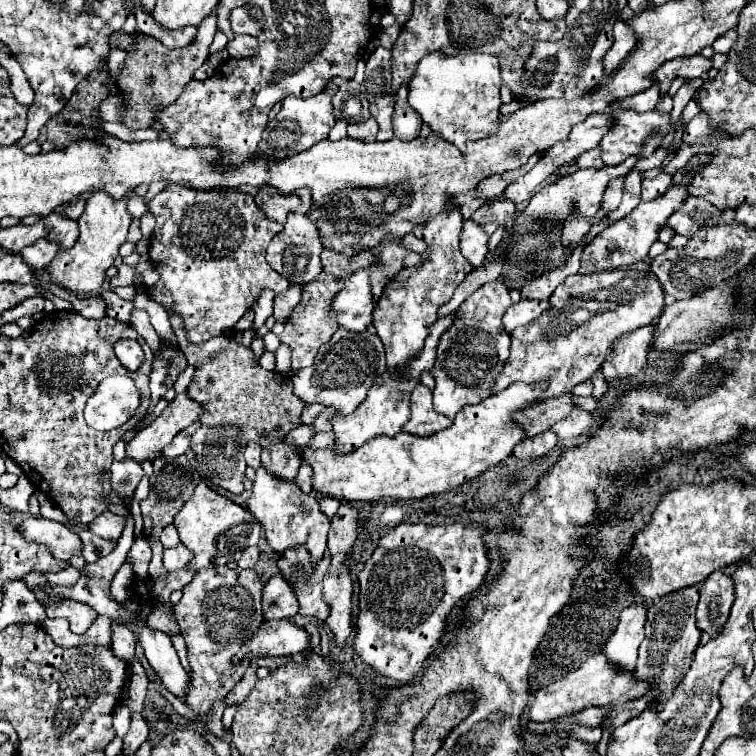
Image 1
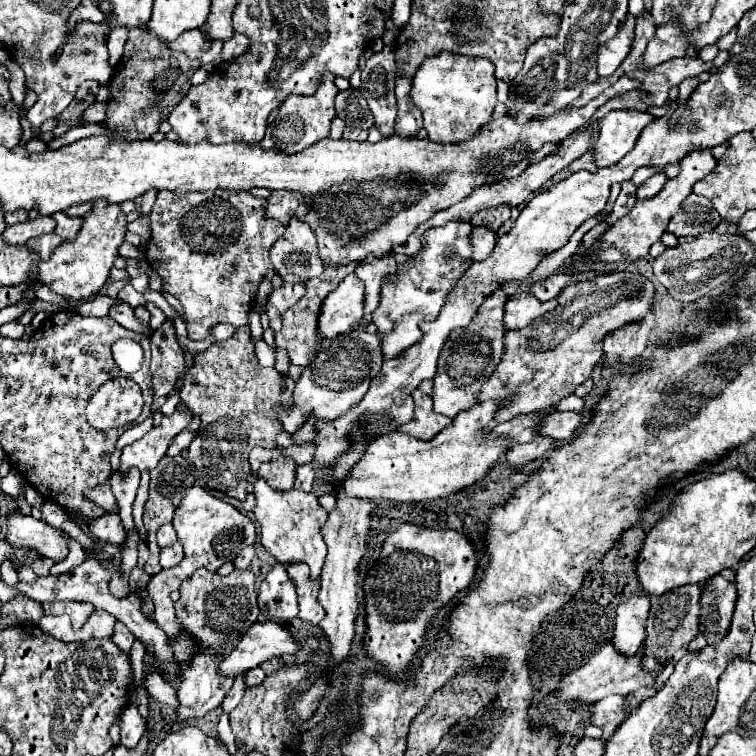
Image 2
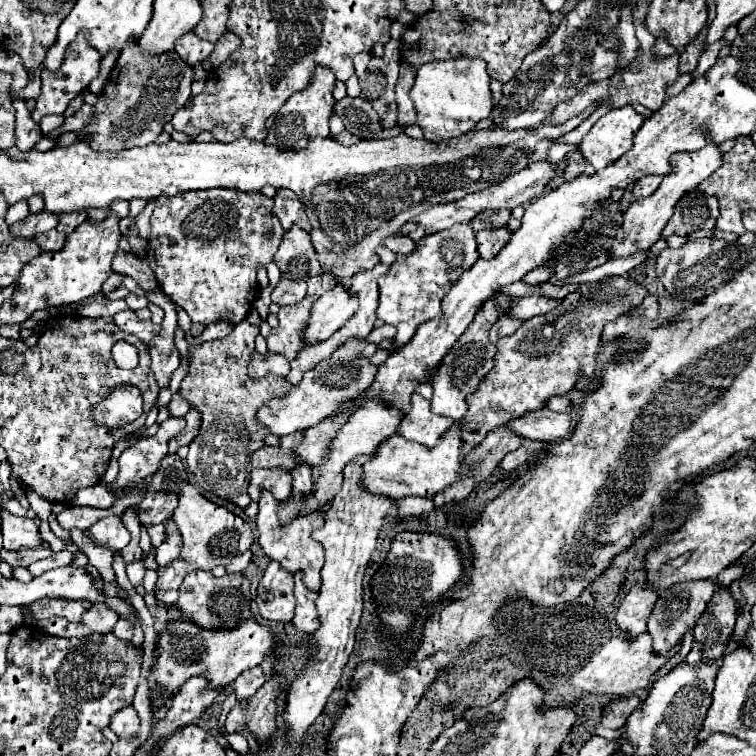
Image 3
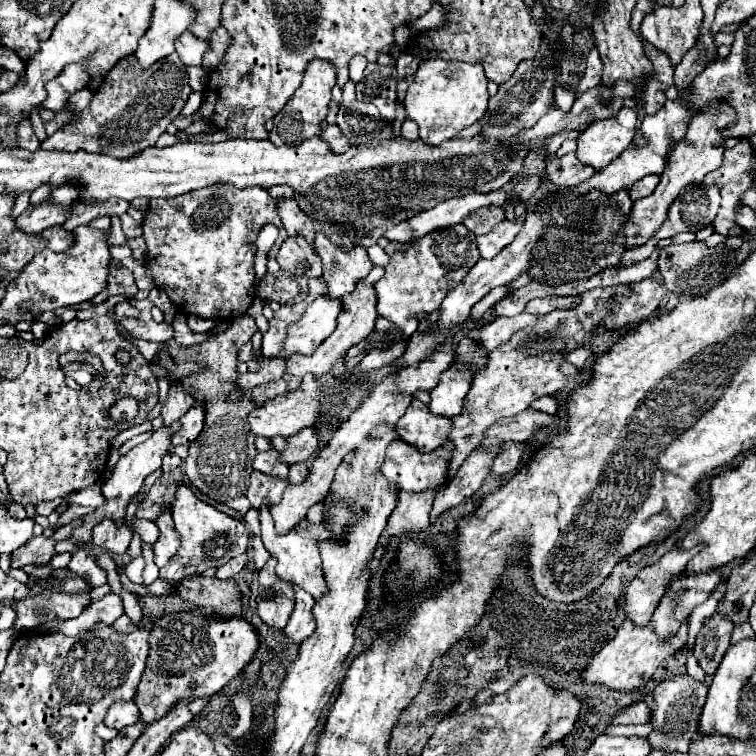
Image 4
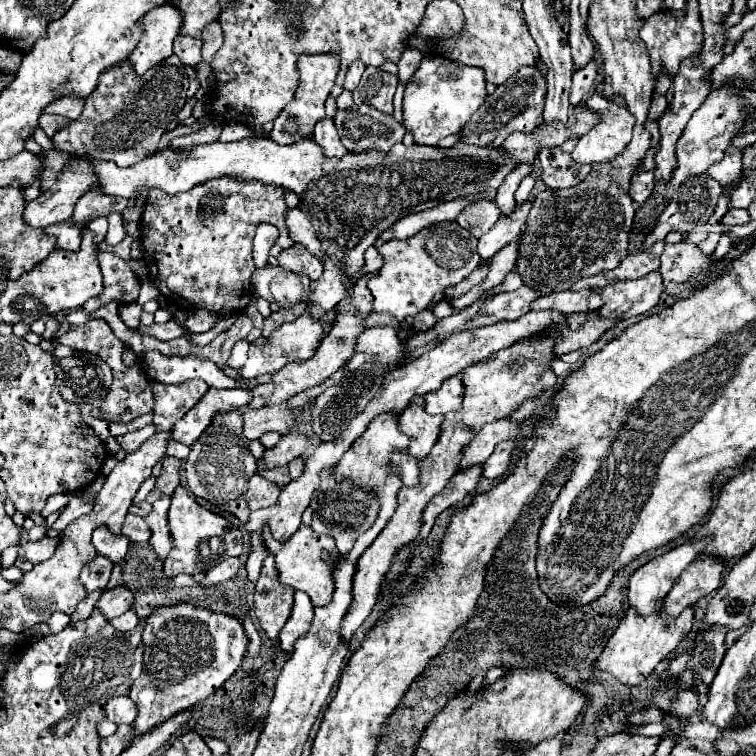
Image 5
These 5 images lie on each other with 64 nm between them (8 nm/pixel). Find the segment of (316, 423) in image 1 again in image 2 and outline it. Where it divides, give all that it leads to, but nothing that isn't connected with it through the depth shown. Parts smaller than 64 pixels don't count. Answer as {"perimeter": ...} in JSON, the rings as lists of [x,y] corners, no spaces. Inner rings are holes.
{"perimeter":[[[310,417],[304,425],[294,434],[294,440],[296,445],[302,445],[310,442],[315,437],[317,419]]]}

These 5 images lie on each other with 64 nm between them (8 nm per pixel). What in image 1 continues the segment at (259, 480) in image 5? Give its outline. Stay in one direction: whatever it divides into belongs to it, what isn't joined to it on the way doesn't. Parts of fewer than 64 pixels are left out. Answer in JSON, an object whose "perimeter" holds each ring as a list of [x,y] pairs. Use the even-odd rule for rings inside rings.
{"perimeter":[[[282,440],[278,444],[262,442],[262,446],[266,448],[266,454],[262,456],[262,466],[268,468],[268,472],[272,472],[272,476],[276,476],[280,480],[294,480],[300,464],[302,464],[294,446],[286,444]]]}

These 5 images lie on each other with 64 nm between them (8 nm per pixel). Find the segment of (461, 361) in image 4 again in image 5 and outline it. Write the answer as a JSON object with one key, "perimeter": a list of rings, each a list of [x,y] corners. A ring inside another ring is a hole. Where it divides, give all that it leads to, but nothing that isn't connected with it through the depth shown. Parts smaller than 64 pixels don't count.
{"perimeter":[[[458,374],[456,378],[448,378],[444,380],[444,384],[440,386],[440,390],[426,394],[424,400],[424,410],[428,414],[446,414],[446,412],[456,412],[462,406],[462,394],[464,394],[464,386],[462,386],[462,374]]]}

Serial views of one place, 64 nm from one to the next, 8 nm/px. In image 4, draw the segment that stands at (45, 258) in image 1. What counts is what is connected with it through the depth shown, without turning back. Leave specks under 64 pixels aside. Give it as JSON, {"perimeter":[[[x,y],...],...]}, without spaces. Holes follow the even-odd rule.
{"perimeter":[[[64,226],[46,228],[40,236],[48,242],[48,248],[54,250],[54,252],[64,252],[64,250],[70,248],[72,242],[74,242],[74,234],[72,234],[70,230],[66,230]]]}

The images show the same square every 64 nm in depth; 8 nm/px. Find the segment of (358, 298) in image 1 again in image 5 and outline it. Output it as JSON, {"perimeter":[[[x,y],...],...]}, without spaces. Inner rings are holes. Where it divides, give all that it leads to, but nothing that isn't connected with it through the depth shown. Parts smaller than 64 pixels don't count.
{"perimeter":[[[334,310],[326,312],[326,314],[324,314],[322,318],[318,318],[318,320],[312,320],[308,314],[304,314],[304,316],[296,318],[294,322],[288,322],[288,324],[282,324],[280,328],[276,328],[276,332],[272,332],[272,336],[268,336],[268,338],[260,336],[256,342],[250,344],[248,360],[246,360],[246,364],[240,368],[240,372],[238,372],[236,378],[252,380],[252,378],[258,378],[258,376],[264,376],[264,374],[274,374],[274,372],[278,372],[282,366],[286,366],[288,362],[312,358],[312,354],[314,354],[314,350],[316,350],[316,344],[320,344],[320,336],[322,336],[322,326],[324,326],[324,322],[330,322],[334,316],[336,316]]]}

